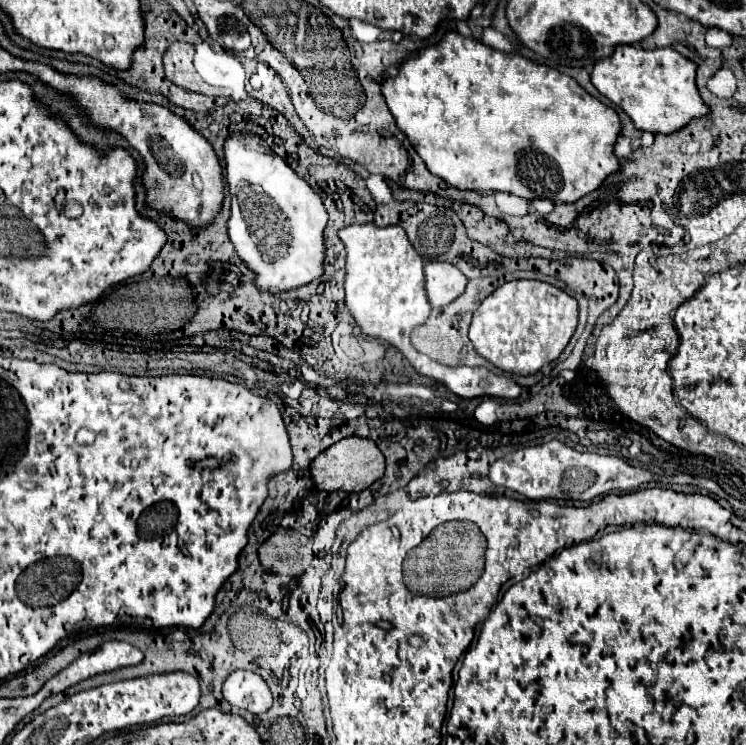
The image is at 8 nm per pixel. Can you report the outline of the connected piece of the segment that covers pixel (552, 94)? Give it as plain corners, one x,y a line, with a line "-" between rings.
448,30
442,40
434,46
422,48
414,54
410,54
398,68
398,76
394,78
386,78
382,84
382,96
388,104
390,114
396,120
398,130
402,130
412,148
416,150
416,154
424,160
424,164
428,166
428,170
436,176
440,176
444,182
448,182
454,188
460,190
490,190
490,192
508,192
508,194
516,194
520,198
548,198
554,202
576,202
578,198
582,198
584,194
600,188
600,184
604,182
604,178
612,172
616,172
618,166
618,158
614,156
614,142
618,138
620,132
620,118
618,114
608,108
606,104
602,104
600,100
596,100
594,96
590,96
574,78
560,74
558,70
546,66
546,64
536,64
520,54
512,54
512,52
500,52
494,50
486,44
482,44
476,38
464,38
462,34

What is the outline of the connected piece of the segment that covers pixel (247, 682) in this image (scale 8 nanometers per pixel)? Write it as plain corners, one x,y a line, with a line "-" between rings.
248,670
232,672
222,686
222,694
232,706
244,708
252,714
264,714
272,706
272,694
268,684
262,676

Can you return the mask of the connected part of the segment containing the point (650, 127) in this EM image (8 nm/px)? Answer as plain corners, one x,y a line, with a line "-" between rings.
618,46
612,56
594,64
590,74
596,90
622,108
638,130
670,134
686,126
692,118
708,114
708,106
702,102
696,90
696,64
684,58
674,48
644,50
640,46

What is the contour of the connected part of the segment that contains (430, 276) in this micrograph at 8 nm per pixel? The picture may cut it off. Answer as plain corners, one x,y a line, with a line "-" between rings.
430,262
424,266
426,294
432,308
444,308
466,290
466,276
450,262

